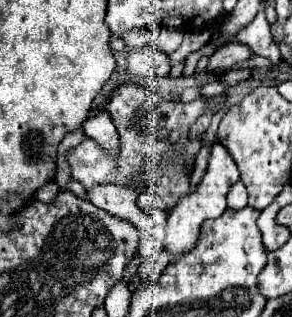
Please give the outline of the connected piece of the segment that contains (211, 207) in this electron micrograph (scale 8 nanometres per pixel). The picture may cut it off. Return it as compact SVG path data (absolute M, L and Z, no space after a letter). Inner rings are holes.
M214 142L212 144L210 162L208 162L208 170L206 170L206 174L204 174L198 190L192 192L192 194L182 196L180 202L176 204L176 208L168 214L164 248L170 254L170 264L178 262L178 258L182 258L190 250L194 250L194 246L198 242L198 234L200 234L202 222L206 222L210 218L218 218L226 210L226 194L230 192L230 186L236 184L238 180L240 180L240 172L236 168L236 162L232 160L232 156L228 154L228 150L220 142Z

